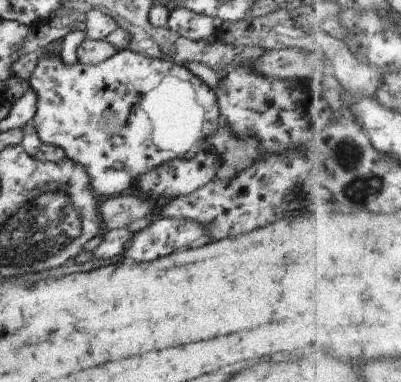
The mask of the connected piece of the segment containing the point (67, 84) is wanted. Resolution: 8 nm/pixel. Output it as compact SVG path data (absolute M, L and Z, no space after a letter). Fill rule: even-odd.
M45 47L40 50L42 52L37 56L37 63L29 76L28 88L34 91L36 97L35 113L30 120L30 126L42 144L61 148L66 158L84 169L89 178L89 189L97 194L98 198L113 197L131 191L135 178L152 168L148 164L148 158L154 156L152 152L158 148L150 140L150 130L148 130L150 120L140 108L140 100L144 98L146 92L158 88L158 92L162 94L166 88L174 86L176 82L190 84L192 86L192 112L196 120L200 120L200 110L202 110L200 130L204 128L204 134L214 133L215 130L210 130L210 128L216 129L216 120L221 120L214 90L198 80L184 65L148 58L126 48L116 51L110 58L97 65L85 65L78 61L72 65L66 65L58 55L46 51ZM124 116L126 118L132 116L138 124L138 134L134 136L134 142L126 142L126 136L120 134L118 120Z

